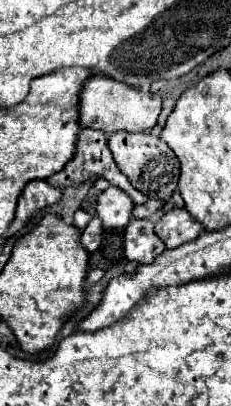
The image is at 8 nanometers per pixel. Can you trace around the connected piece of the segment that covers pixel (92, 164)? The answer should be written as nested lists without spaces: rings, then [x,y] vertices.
[[[83,128],[83,130],[81,130],[81,136],[79,136],[79,142],[77,142],[77,154],[75,154],[73,160],[65,166],[65,170],[61,170],[61,172],[57,172],[57,174],[53,174],[53,176],[49,178],[49,186],[57,186],[57,188],[79,186],[79,184],[83,184],[85,180],[89,180],[89,178],[93,178],[93,176],[101,176],[101,178],[105,178],[109,184],[119,186],[121,190],[125,190],[125,192],[135,200],[135,204],[143,204],[143,202],[147,200],[139,190],[135,190],[135,188],[129,184],[129,180],[125,178],[125,174],[121,174],[121,170],[119,170],[117,164],[113,162],[111,150],[109,150],[109,146],[107,146],[107,134],[101,132],[101,130]]]

